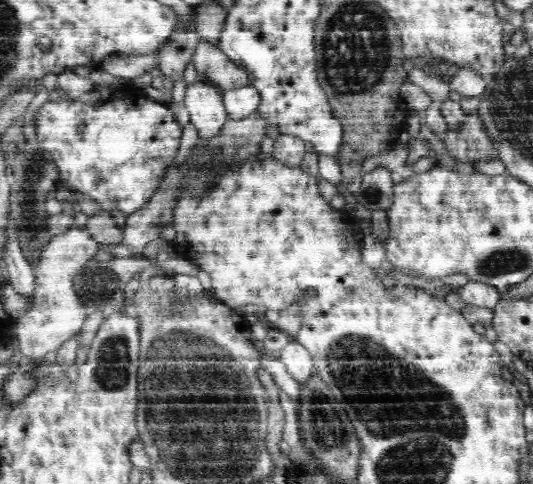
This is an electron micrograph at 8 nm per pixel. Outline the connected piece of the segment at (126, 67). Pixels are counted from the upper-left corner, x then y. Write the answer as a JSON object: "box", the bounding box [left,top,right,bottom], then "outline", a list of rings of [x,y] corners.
{"box":[98,50,159,81],"outline":[[[158,50],[146,56],[116,55],[106,57],[104,62],[98,65],[107,73],[120,80],[132,81],[144,75],[150,70],[156,69],[159,62]]]}

